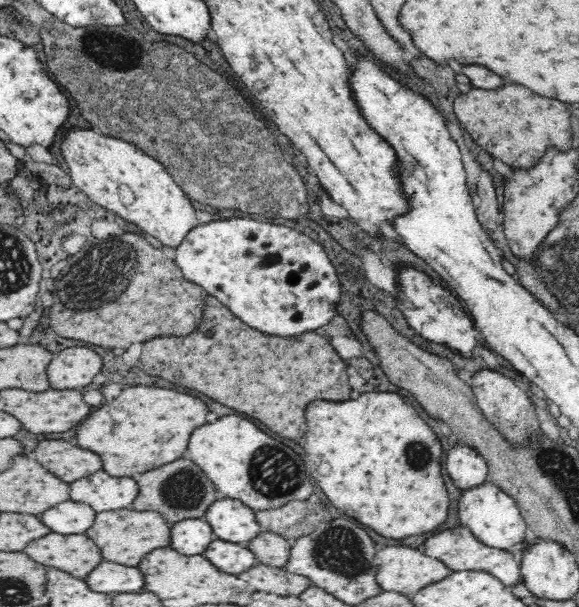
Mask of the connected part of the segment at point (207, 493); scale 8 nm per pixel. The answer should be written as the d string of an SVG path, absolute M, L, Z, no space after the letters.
M178 459L154 471L146 471L138 477L140 493L134 501L136 511L158 511L166 521L202 518L206 509L220 499L214 483L204 475L204 471L192 459Z

